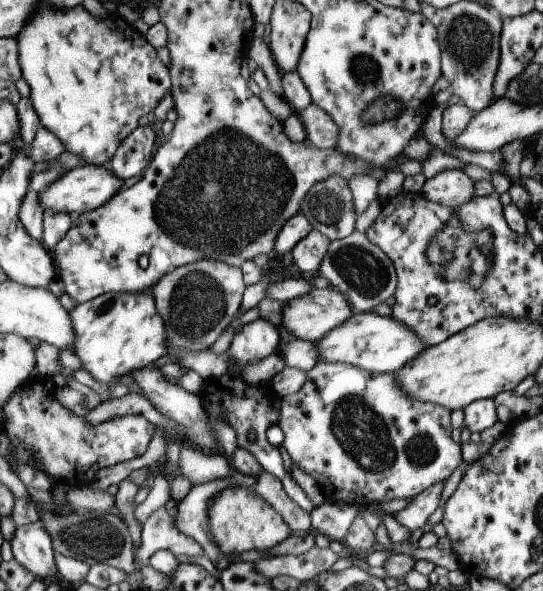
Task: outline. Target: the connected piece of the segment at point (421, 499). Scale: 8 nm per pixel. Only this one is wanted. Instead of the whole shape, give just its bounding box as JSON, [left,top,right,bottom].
[393,481,444,531]

